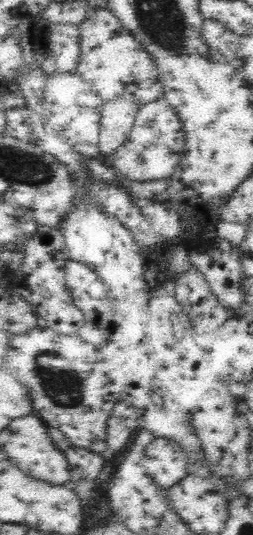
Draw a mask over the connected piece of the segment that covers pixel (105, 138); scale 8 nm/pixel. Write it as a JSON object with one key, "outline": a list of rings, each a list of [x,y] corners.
{"outline":[[[117,100],[115,102],[104,102],[100,113],[100,131],[98,148],[101,157],[111,157],[118,147],[127,143],[129,134],[131,133],[134,122],[141,107],[136,102],[127,102],[125,100]]]}

